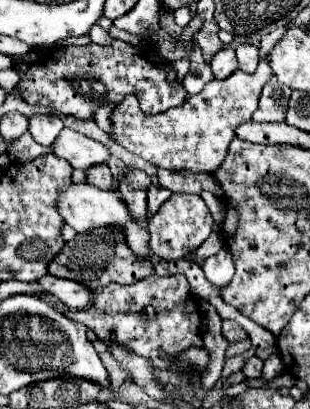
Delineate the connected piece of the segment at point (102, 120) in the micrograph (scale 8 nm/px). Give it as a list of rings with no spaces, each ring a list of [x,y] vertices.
[[[98,109],[98,111],[96,111],[96,117],[94,117],[94,121],[98,123],[98,127],[100,127],[104,133],[108,133],[108,131],[112,129],[112,127],[110,127],[110,123],[112,123],[112,121],[110,121],[110,113],[112,113],[110,109]]]

